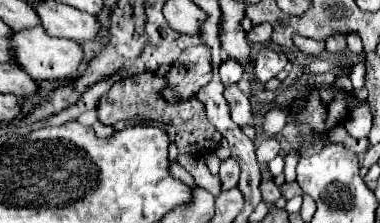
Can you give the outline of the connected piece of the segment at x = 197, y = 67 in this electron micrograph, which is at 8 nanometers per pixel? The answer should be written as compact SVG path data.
M207 44L187 48L175 62L167 74L169 88L163 90L167 100L187 98L201 90L213 76L215 68L211 64L211 48Z

